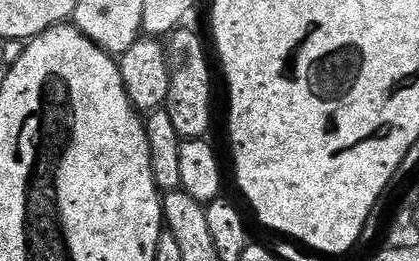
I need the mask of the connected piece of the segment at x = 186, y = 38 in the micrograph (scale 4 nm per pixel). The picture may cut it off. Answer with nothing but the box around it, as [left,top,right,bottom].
[164,30,210,140]

